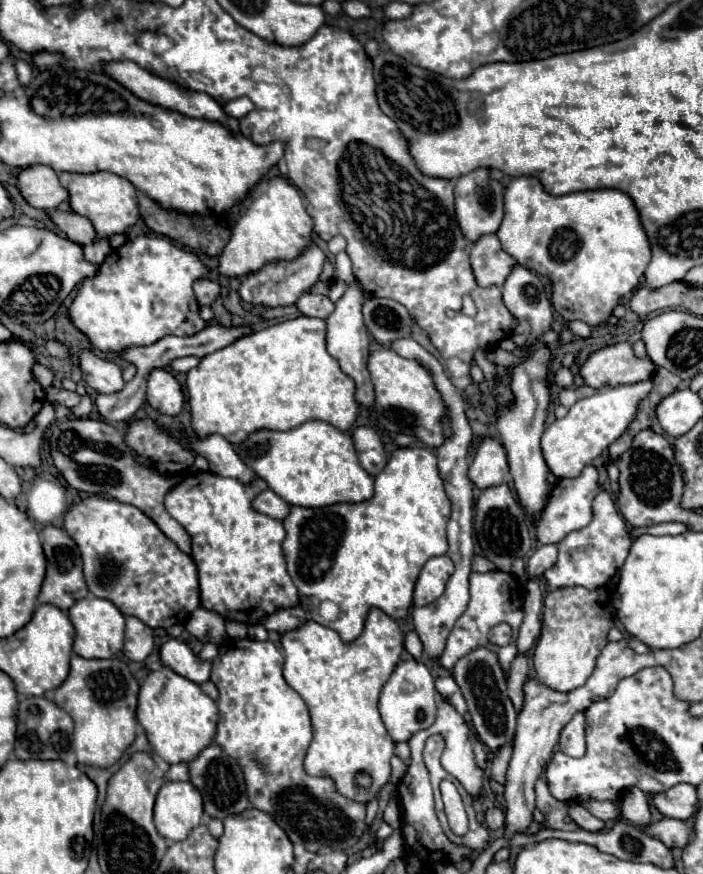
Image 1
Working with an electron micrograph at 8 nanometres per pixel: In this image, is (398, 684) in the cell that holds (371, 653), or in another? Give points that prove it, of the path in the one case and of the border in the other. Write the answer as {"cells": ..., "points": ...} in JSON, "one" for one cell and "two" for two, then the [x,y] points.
{"cells":"two","points":[[395,743],[382,720],[378,702],[384,684],[388,682],[398,662],[401,661]]}

